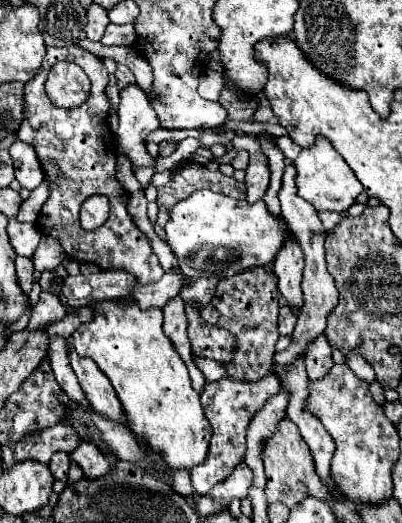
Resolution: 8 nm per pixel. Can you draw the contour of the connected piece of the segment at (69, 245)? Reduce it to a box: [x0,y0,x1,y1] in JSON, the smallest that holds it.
[17,46,165,284]

